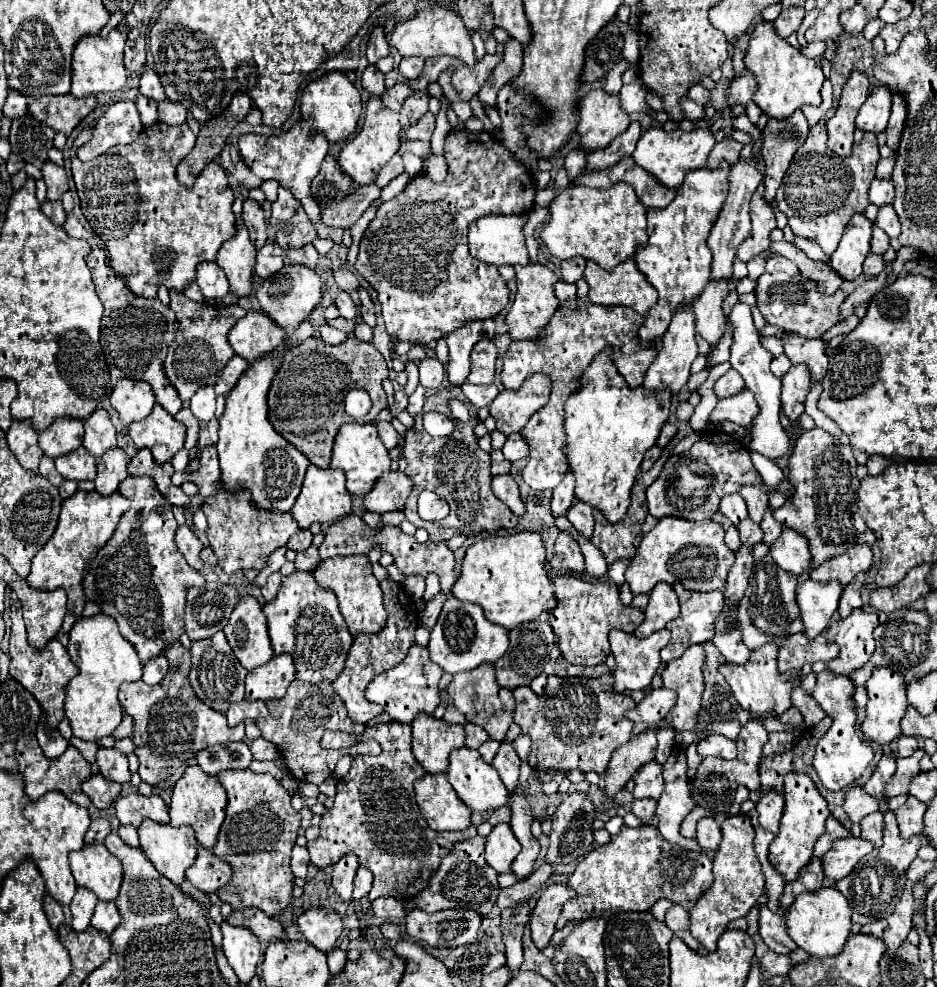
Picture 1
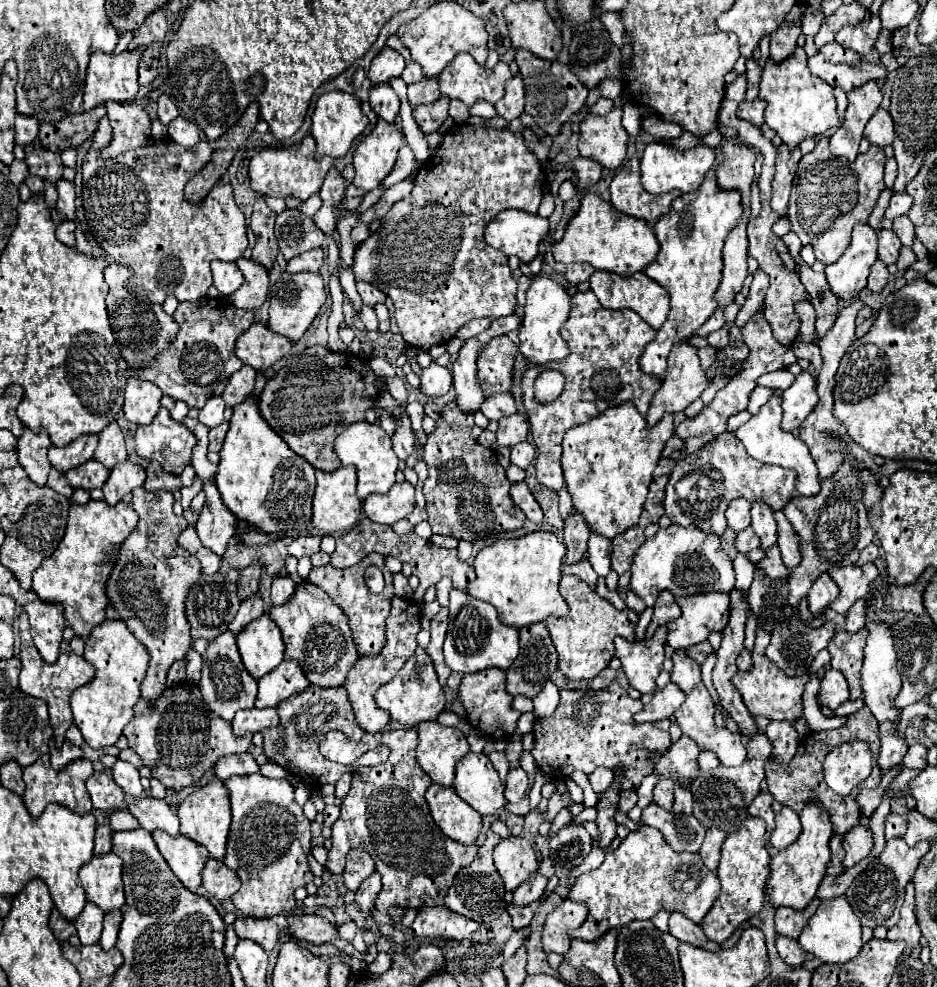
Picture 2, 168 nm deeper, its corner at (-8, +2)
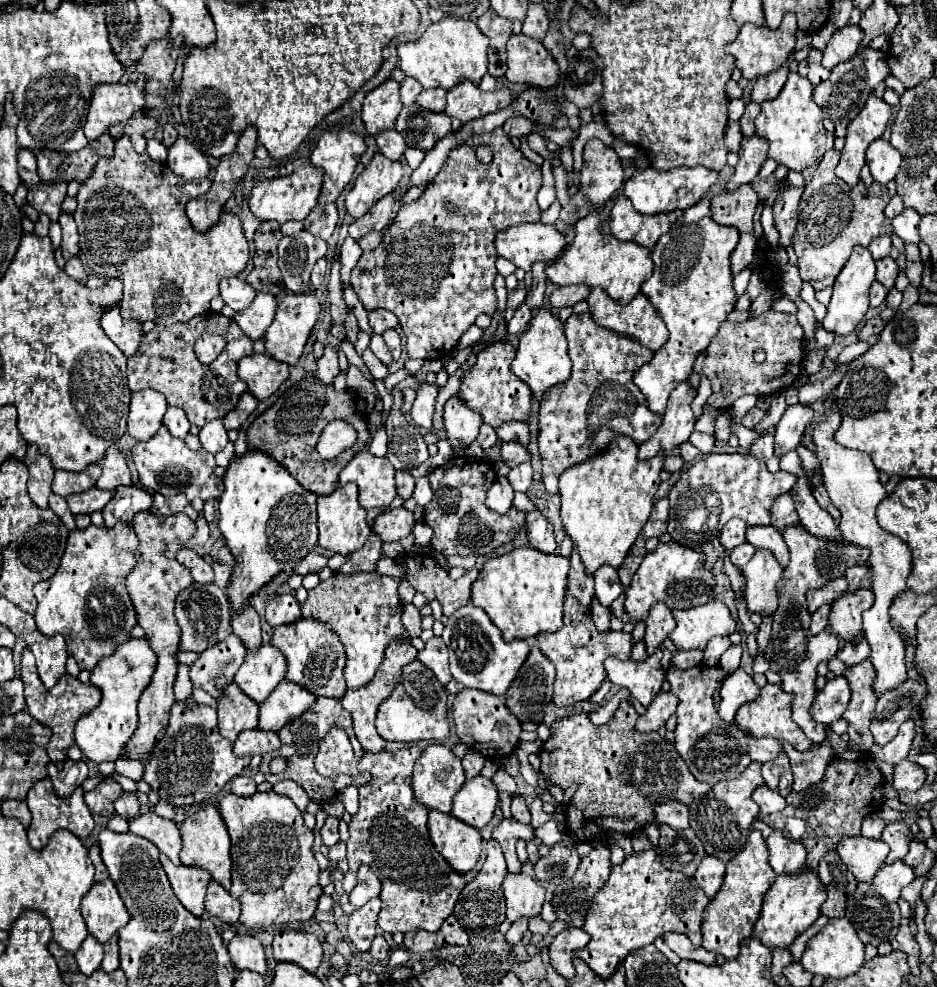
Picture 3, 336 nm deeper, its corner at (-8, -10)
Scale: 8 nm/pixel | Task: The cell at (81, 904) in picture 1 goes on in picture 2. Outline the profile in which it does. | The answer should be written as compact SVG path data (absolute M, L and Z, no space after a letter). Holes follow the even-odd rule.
M86 903L82 915L74 923L78 929L78 937L80 937L82 945L98 943L100 933L102 933L102 919L104 919L104 913L96 905Z

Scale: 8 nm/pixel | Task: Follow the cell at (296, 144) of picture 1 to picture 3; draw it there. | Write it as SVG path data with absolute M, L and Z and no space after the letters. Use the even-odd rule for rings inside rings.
M310 163L298 167L292 175L286 177L276 177L276 179L266 179L260 181L258 185L254 185L250 197L248 197L248 205L250 211L262 219L274 219L278 223L286 223L286 221L302 221L308 217L308 213L312 211L312 207L318 203L318 193L320 193L320 177L324 173L320 173L320 169L312 167Z

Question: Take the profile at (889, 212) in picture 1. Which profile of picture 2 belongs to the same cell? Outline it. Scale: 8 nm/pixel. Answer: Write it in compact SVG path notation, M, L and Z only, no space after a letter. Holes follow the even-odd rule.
M904 215L904 217L898 217L898 219L894 219L894 233L898 235L898 239L902 241L902 245L906 245L906 247L912 247L912 243L914 243L914 239L916 239L916 233L914 233L914 225L912 225L912 221Z

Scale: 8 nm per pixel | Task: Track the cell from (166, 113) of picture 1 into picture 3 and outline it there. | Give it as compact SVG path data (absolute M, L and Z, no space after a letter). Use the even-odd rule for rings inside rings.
M178 137L168 147L168 159L166 165L186 181L198 181L208 175L208 159L204 153L200 153L186 137Z

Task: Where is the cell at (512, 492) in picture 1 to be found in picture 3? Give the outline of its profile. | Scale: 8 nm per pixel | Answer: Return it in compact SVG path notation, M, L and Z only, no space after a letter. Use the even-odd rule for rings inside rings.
M530 511L526 515L526 531L528 541L534 545L534 549L544 551L544 553L556 551L554 529L540 511Z

